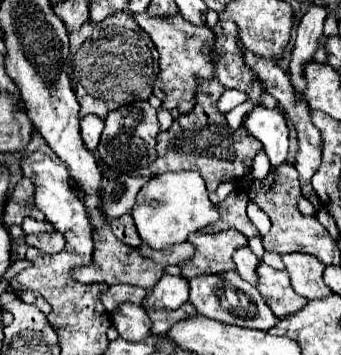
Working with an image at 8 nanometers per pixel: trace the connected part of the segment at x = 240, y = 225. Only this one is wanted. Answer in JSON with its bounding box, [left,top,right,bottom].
[205,190,259,238]

